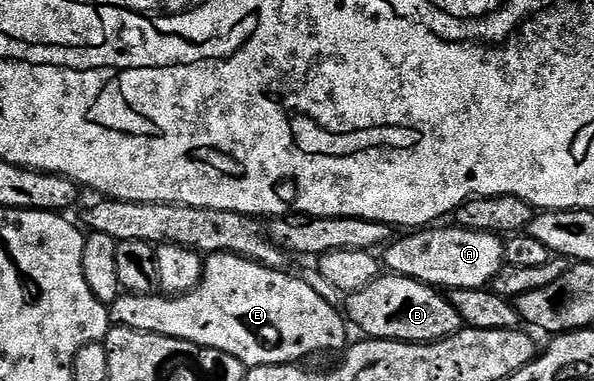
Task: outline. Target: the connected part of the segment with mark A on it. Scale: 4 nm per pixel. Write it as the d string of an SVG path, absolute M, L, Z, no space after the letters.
M458 224L438 228L419 228L408 238L398 238L386 247L385 266L392 274L400 274L427 286L444 291L481 290L490 287L505 265L505 242L500 235L480 230L465 230Z

